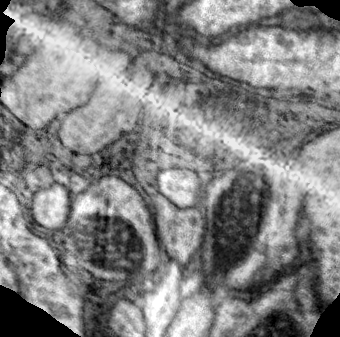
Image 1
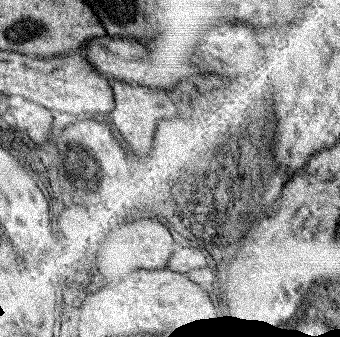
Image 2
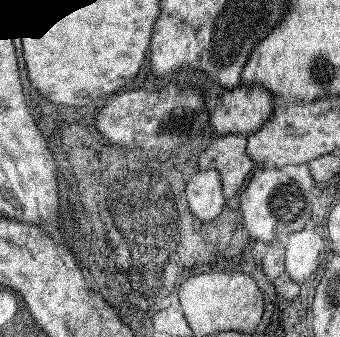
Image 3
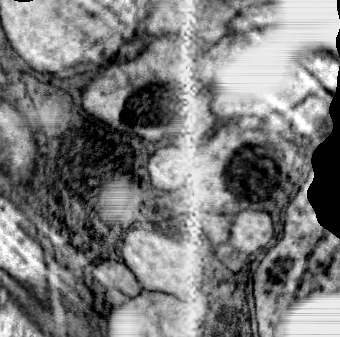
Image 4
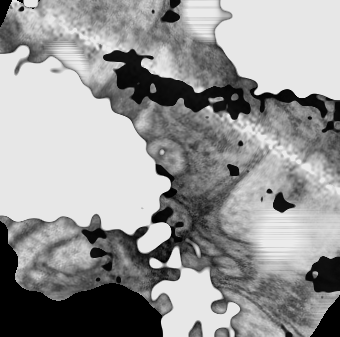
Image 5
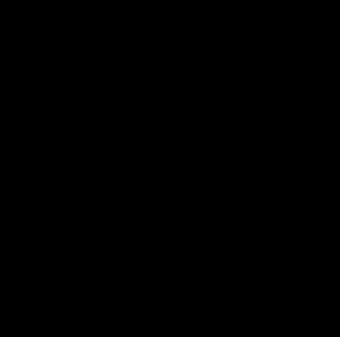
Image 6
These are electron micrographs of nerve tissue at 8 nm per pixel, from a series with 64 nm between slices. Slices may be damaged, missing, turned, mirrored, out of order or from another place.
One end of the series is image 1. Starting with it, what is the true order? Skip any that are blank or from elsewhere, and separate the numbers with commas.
1, 5, 4, 3, 2

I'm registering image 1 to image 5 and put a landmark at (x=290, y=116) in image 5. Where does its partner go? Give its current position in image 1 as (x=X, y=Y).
(x=160, y=74)

